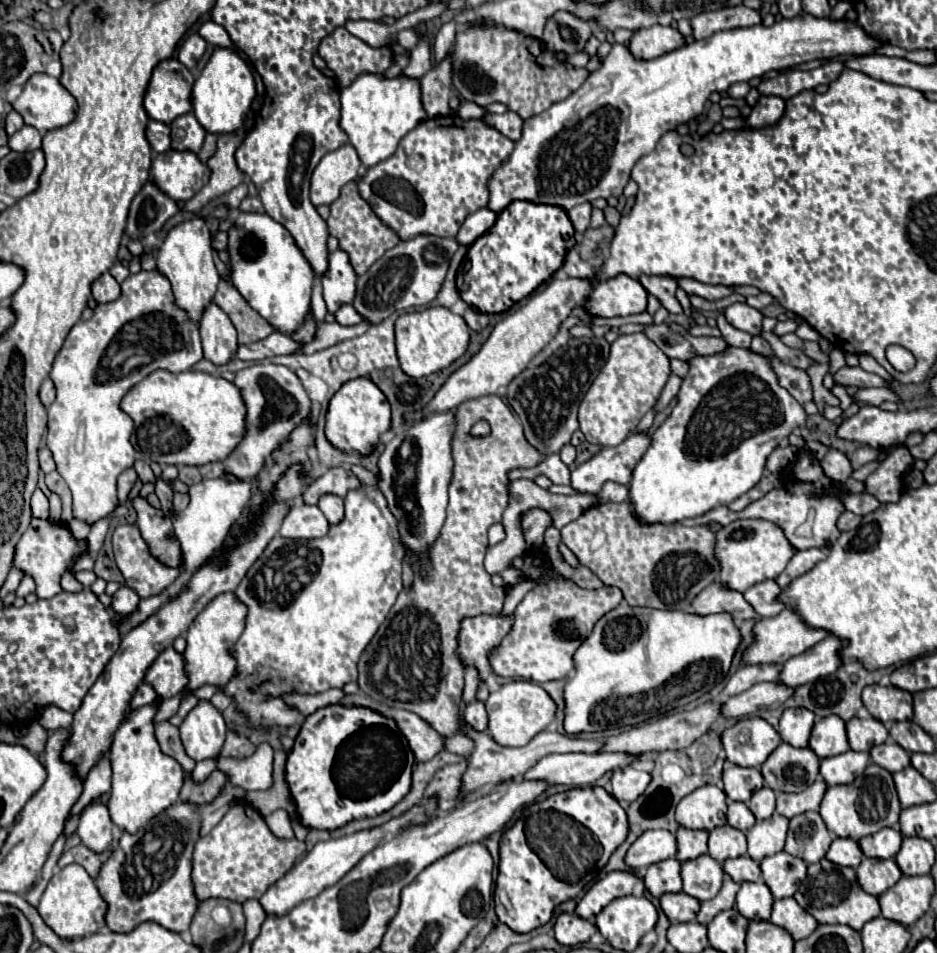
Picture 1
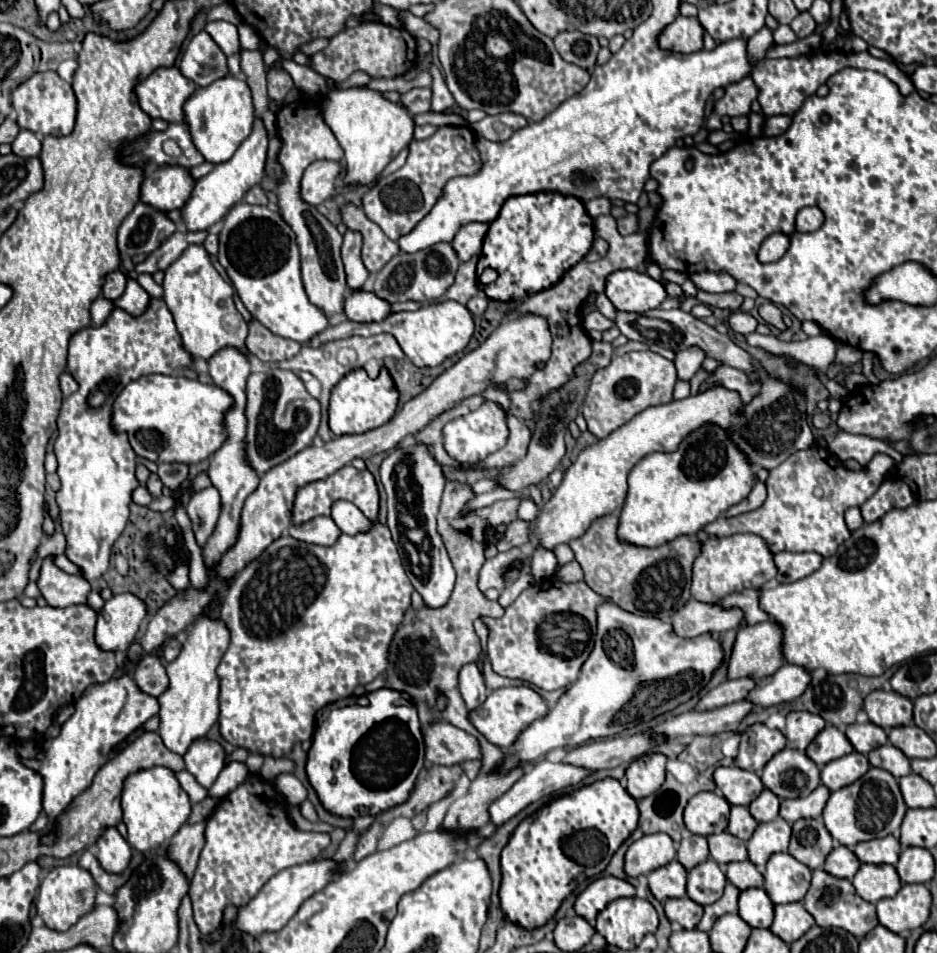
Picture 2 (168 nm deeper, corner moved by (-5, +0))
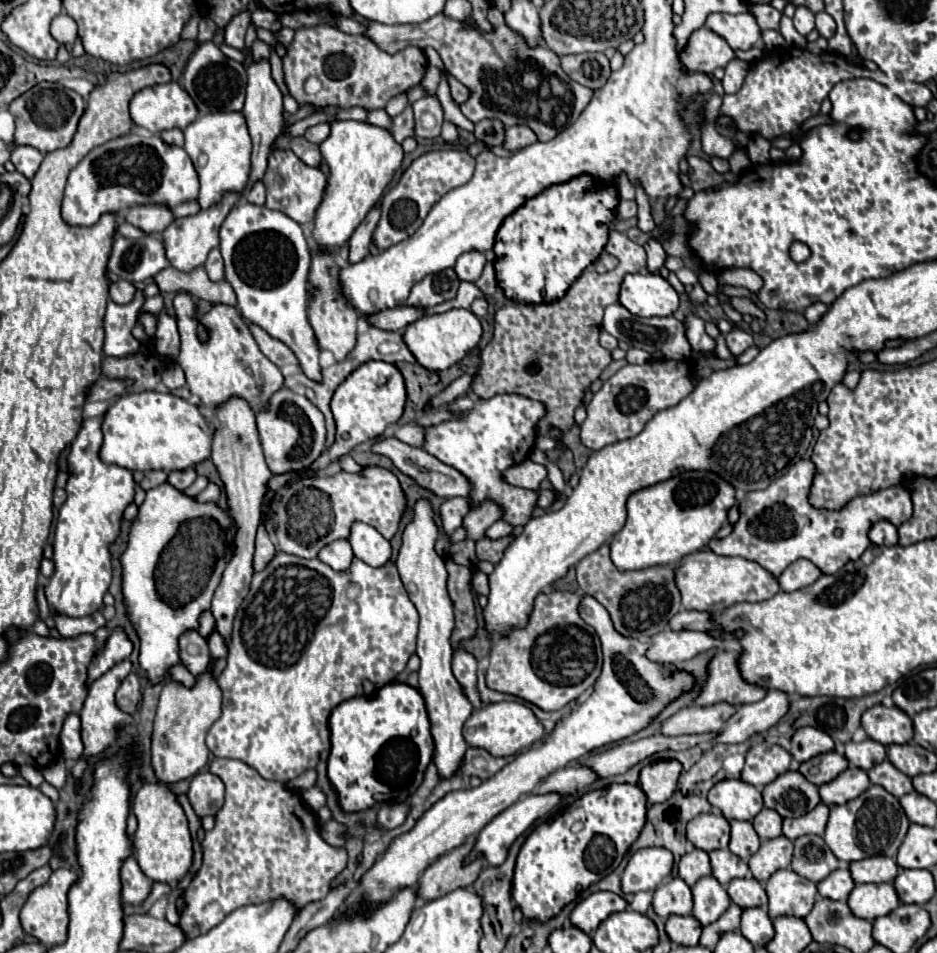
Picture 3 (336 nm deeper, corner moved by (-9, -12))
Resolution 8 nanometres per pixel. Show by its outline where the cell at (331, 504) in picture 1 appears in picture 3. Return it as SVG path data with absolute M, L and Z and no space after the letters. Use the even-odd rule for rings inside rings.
M356 522L352 526L350 544L352 544L354 556L374 568L384 566L392 556L390 542L382 534L378 534L378 530L374 530L364 522Z

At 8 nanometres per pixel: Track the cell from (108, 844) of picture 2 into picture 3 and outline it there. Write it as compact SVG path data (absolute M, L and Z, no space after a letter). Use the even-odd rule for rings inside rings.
M134 856L122 866L122 900L124 904L142 904L152 890L152 880L142 874Z

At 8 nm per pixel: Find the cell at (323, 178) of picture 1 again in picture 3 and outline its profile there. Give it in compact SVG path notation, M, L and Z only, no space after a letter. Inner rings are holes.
M276 150L268 158L268 170L264 174L266 186L266 206L270 210L286 212L298 224L308 224L314 220L314 212L322 200L326 188L326 176L320 168L306 166L294 152L290 150Z

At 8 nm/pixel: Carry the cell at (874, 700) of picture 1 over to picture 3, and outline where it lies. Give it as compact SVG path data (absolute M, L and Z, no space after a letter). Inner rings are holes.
M872 706L862 714L862 728L872 740L880 742L882 746L912 742L912 720L896 706Z

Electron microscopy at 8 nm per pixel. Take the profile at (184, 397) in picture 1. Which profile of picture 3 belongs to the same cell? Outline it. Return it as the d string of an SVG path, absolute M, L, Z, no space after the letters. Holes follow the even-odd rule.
M130 392L120 396L104 414L100 458L126 470L184 470L210 458L210 426L198 406L172 394Z

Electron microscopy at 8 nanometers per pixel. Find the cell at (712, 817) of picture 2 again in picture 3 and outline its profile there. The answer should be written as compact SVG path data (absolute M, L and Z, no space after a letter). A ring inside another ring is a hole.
M698 814L688 822L686 836L696 848L704 852L718 848L726 850L730 840L730 824L722 814Z

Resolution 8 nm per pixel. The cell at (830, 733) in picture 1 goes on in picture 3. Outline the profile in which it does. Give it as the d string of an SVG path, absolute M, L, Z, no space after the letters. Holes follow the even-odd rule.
M826 752L826 754L810 758L808 762L802 762L798 772L808 782L812 782L816 786L822 786L822 784L834 780L846 768L848 768L848 760L842 754L838 754L838 752Z

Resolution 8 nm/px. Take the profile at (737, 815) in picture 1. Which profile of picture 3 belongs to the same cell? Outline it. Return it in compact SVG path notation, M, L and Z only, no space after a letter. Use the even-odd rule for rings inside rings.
M732 820L730 828L732 828L730 832L730 852L732 854L736 854L742 860L748 860L754 852L758 852L760 840L750 822Z

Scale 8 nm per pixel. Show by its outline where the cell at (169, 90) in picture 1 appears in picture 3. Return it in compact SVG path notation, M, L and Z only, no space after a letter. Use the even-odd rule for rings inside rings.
M168 82L140 90L130 100L130 116L136 126L158 134L170 128L184 130L198 118L198 110L176 82Z

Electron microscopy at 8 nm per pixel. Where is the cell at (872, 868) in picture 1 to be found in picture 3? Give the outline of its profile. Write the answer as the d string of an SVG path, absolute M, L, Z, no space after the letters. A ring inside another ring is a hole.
M856 884L848 896L848 908L852 914L870 922L890 914L898 904L900 900L892 884Z

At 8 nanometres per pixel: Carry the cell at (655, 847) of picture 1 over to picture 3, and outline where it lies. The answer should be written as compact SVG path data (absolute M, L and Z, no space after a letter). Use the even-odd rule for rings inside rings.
M642 848L634 852L622 874L622 892L634 894L640 890L656 890L672 870L672 854L666 848Z

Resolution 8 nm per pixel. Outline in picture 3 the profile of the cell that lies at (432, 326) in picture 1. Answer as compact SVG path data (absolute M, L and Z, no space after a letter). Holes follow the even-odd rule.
M452 308L442 314L422 316L420 320L412 322L404 330L404 340L416 360L428 370L446 370L452 364L460 362L482 338L480 320L468 312L466 308Z

